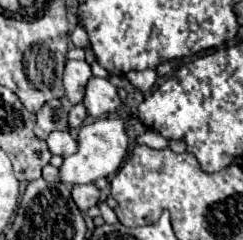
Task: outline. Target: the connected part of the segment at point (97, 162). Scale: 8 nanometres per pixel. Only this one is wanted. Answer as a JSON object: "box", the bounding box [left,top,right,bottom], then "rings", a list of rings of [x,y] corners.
{"box":[59,118,127,186],"rings":[[[101,118],[93,120],[89,124],[83,124],[77,134],[77,152],[63,158],[63,164],[59,166],[59,182],[67,186],[77,186],[77,184],[87,184],[95,182],[101,176],[111,176],[115,174],[121,164],[127,158],[127,132],[125,132],[125,120],[121,118]]]}

